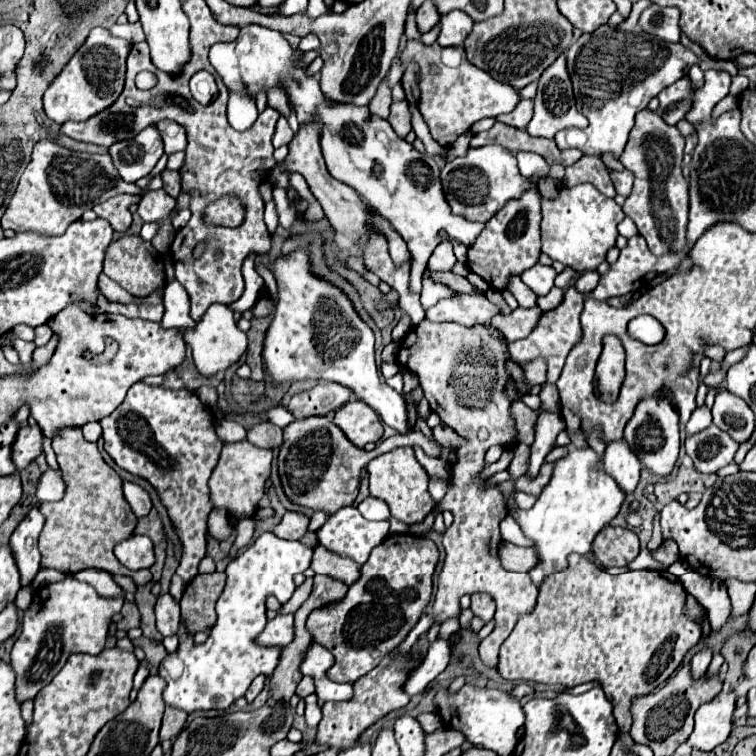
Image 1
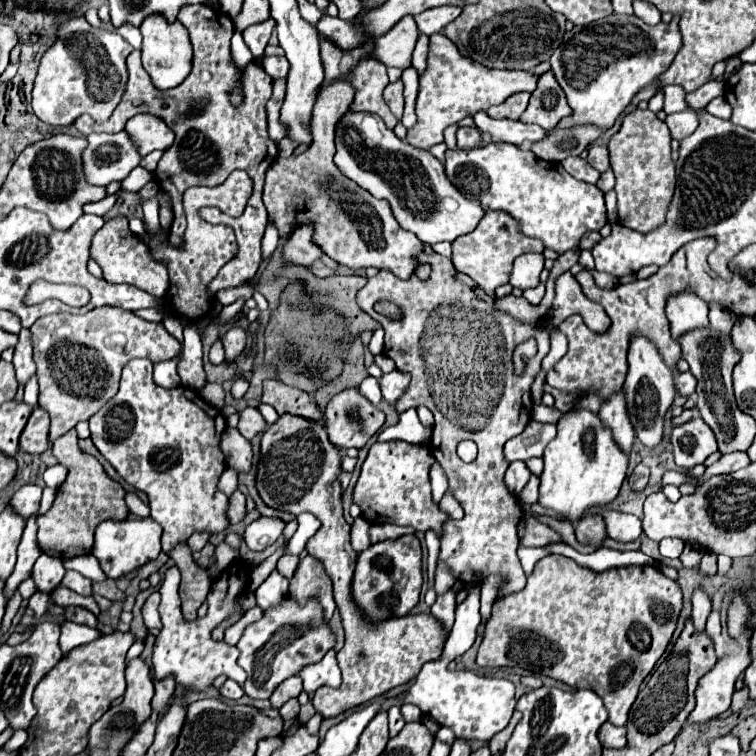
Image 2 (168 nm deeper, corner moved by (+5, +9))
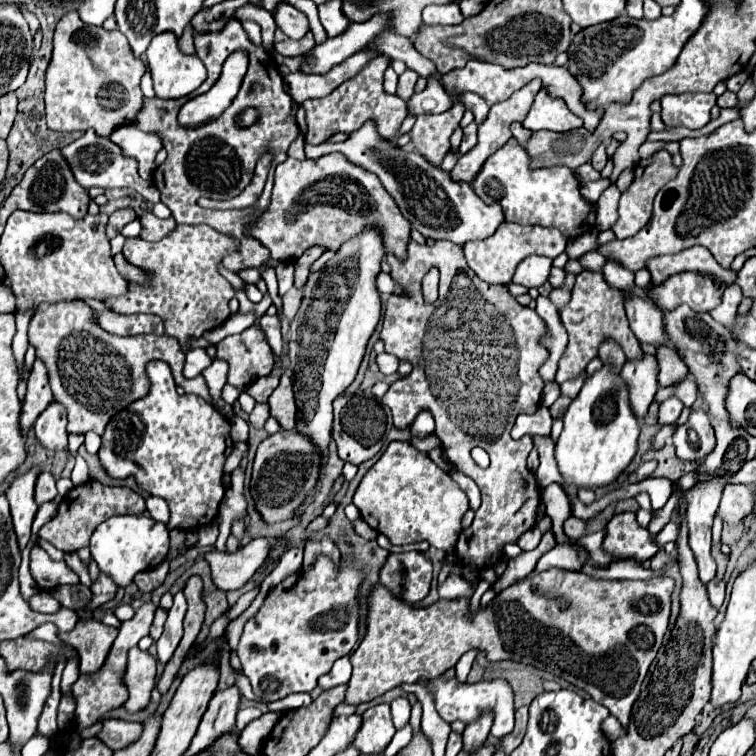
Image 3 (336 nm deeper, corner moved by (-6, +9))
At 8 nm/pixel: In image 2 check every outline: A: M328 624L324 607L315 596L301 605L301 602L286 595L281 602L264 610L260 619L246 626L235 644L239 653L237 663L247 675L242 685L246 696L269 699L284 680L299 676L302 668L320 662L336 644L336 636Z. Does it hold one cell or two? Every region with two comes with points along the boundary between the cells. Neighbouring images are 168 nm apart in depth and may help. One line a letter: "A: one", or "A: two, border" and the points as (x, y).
A: one

